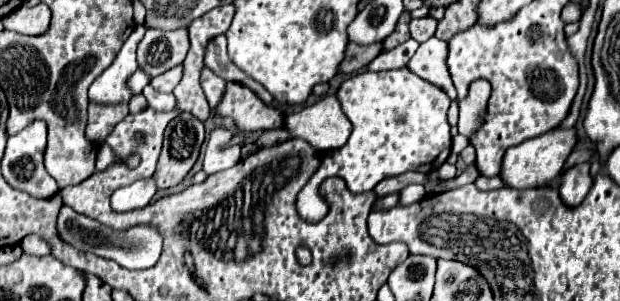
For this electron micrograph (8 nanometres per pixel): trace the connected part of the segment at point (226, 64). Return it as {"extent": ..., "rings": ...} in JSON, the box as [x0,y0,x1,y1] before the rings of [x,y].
{"extent":[206,37,273,104],"rings":[[[216,37],[208,49],[206,49],[206,67],[212,69],[218,77],[224,77],[226,81],[236,81],[236,83],[244,83],[248,88],[252,89],[266,104],[273,102],[272,95],[258,81],[254,81],[250,75],[242,73],[228,57],[226,51],[226,41],[224,37]]]}

